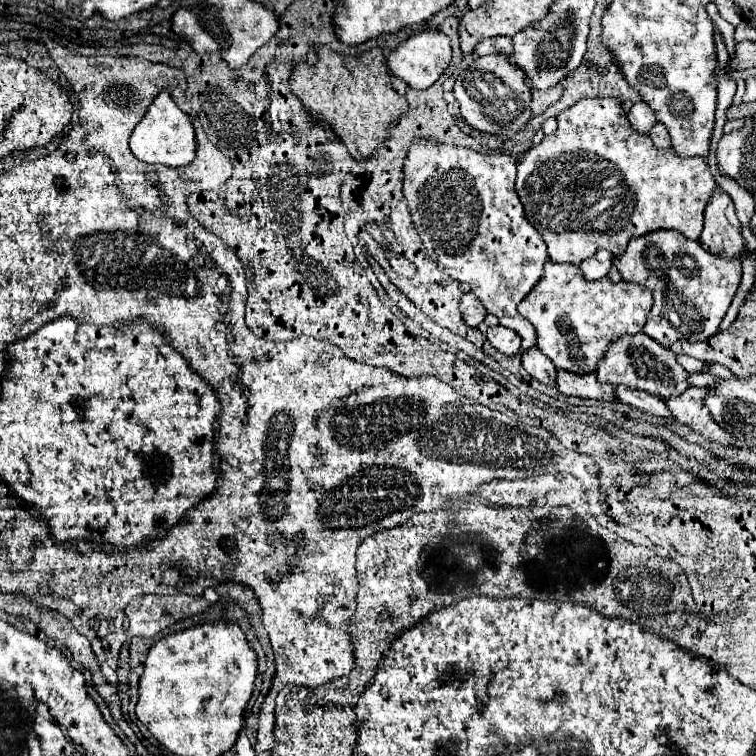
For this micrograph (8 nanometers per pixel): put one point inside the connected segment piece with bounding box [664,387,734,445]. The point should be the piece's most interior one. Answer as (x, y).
(689, 408)

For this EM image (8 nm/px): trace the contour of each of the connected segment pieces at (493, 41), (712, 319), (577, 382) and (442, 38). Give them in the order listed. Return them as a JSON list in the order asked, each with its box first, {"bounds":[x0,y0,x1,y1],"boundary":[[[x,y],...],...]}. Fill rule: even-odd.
[{"bounds":[476,37,512,55],"boundary":[[[488,37],[482,39],[476,49],[476,55],[490,55],[490,53],[504,53],[504,55],[512,55],[512,39],[510,37]]]},{"bounds":[612,229,742,347],"boundary":[[[670,229],[650,231],[638,239],[632,239],[622,255],[614,255],[612,265],[620,271],[622,279],[646,285],[652,291],[654,307],[648,313],[644,333],[648,333],[664,347],[670,347],[678,339],[686,339],[694,343],[714,335],[742,281],[742,263],[736,257],[734,261],[726,261],[724,257],[714,257],[714,253],[706,253],[706,249],[702,249],[700,241],[690,241],[688,237],[682,237],[678,231],[670,231]]]},{"bounds":[558,369,614,401],"boundary":[[[558,369],[558,391],[564,395],[576,395],[586,399],[602,399],[602,401],[614,401],[614,387],[602,385],[594,373],[564,373]]]},{"bounds":[388,29,452,89],"boundary":[[[420,29],[416,33],[412,33],[406,41],[402,41],[394,51],[390,51],[388,71],[394,77],[406,81],[412,89],[426,89],[434,81],[438,81],[438,77],[448,67],[450,57],[452,57],[452,47],[450,47],[450,37],[448,35],[444,35],[438,29]]]}]

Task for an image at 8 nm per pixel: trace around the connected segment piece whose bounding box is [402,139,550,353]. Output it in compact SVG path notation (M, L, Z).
M420 139L410 145L406 153L404 173L404 199L412 215L412 223L428 251L428 257L446 271L452 279L466 283L470 291L482 301L488 313L500 319L500 325L514 329L522 337L520 353L536 345L536 333L530 321L518 313L518 303L542 279L548 259L546 243L540 233L524 217L524 207L516 193L516 159L510 151L474 151L470 147L456 147L450 143L436 143Z

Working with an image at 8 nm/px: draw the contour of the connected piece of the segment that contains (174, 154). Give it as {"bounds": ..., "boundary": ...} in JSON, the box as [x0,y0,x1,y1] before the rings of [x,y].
{"bounds":[130,93,196,167],"boundary":[[[158,93],[148,107],[142,121],[134,127],[130,137],[130,149],[132,153],[146,163],[162,163],[168,167],[180,167],[188,165],[194,159],[196,153],[196,139],[194,139],[194,127],[184,111],[176,107],[170,93]]]}

